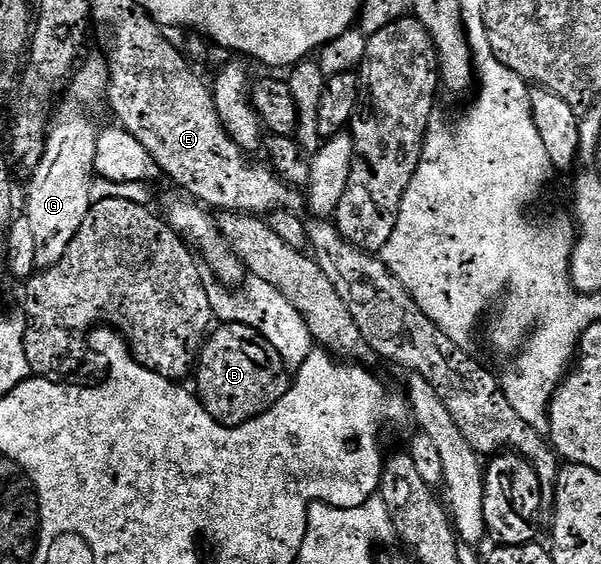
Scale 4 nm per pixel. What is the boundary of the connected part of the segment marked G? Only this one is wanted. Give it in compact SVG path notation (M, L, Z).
M94 53L86 59L73 72L67 84L55 123L48 132L44 155L31 174L33 177L24 215L33 228L37 270L53 267L62 259L94 202L92 191L96 180L97 137L100 131L92 121L91 111L107 96L109 71L107 58L102 53Z

